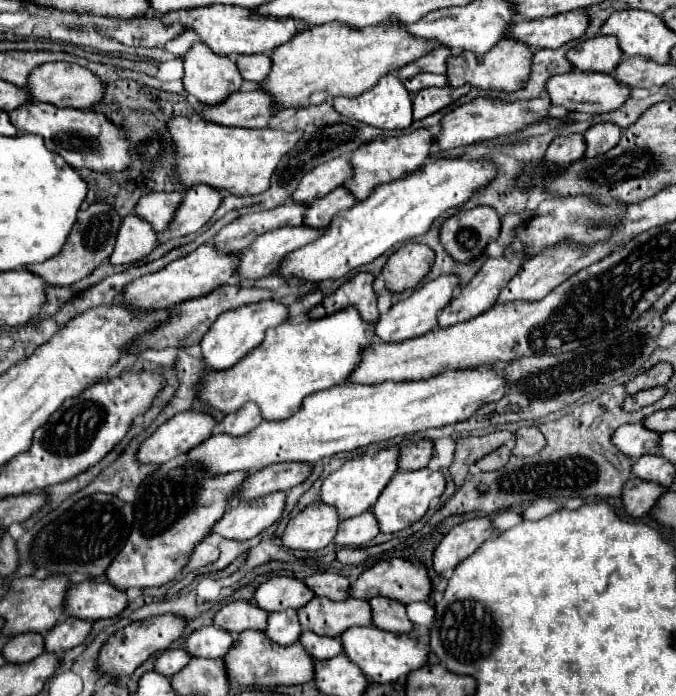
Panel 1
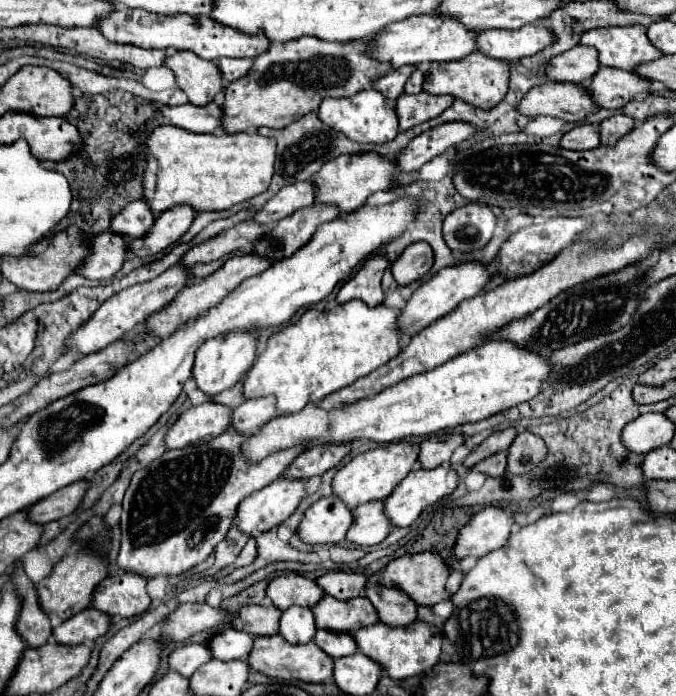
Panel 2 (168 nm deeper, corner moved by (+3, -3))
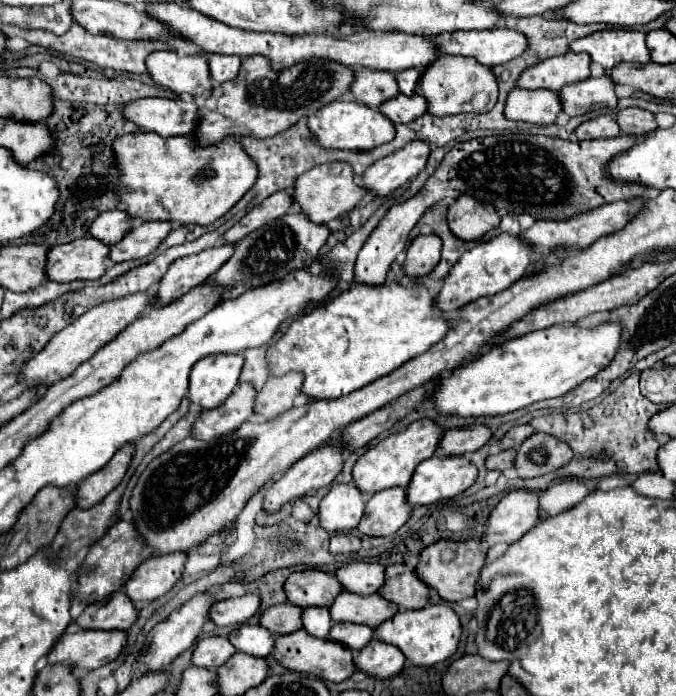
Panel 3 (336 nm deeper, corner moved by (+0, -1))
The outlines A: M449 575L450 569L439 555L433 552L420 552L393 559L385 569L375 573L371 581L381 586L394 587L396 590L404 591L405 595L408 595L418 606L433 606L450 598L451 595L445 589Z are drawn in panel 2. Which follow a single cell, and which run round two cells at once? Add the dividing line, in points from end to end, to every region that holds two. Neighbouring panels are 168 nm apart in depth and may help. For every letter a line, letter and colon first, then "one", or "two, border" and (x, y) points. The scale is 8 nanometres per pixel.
A: one

